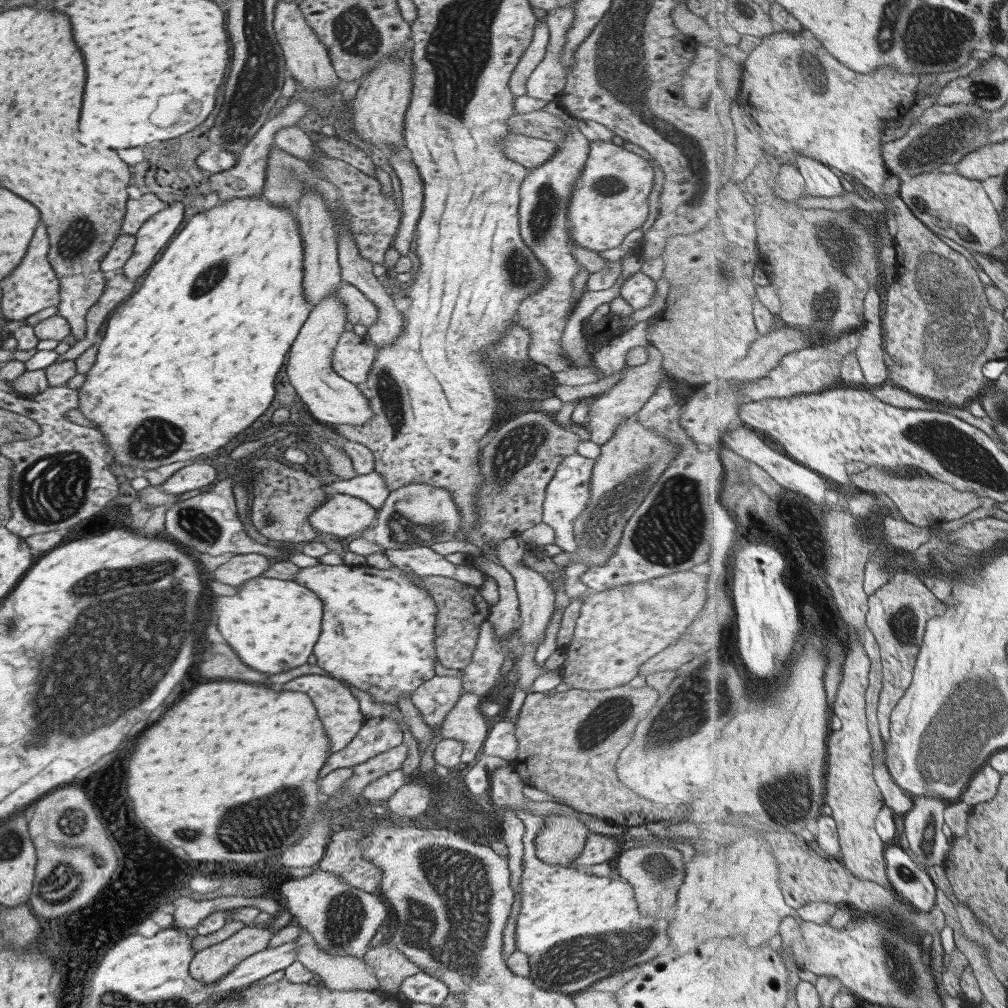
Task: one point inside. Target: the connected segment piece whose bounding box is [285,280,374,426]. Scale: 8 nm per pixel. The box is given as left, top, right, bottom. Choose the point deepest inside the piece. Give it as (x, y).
(331, 399)

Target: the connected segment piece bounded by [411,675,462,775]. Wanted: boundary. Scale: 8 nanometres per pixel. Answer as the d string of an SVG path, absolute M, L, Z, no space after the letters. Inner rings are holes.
M438 676L420 684L412 692L411 701L422 714L423 722L430 728L432 739L421 756L420 771L426 775L434 771L434 748L442 740L440 724L444 716L456 706L462 695L462 679L457 676Z

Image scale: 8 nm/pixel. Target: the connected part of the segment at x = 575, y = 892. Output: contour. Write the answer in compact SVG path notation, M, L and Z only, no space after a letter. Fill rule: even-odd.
M518 811L518 818L525 826L523 836L523 872L520 878L520 914L516 922L516 950L530 957L529 979L535 986L548 992L576 994L593 983L613 976L619 971L633 970L641 963L660 955L670 943L666 928L670 918L646 917L638 910L632 885L622 878L614 880L598 877L583 868L564 867L544 863L536 856L534 838L544 827L543 816L528 811Z

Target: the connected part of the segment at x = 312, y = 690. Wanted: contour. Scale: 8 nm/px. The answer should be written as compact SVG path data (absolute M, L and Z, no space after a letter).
M319 674L300 676L300 678L292 680L292 682L286 682L284 690L304 692L314 700L314 704L316 704L316 708L320 712L318 717L322 719L326 735L330 737L330 750L328 750L330 754L342 750L360 732L362 725L367 720L360 711L360 704L356 696L347 687L344 687L341 681L330 676Z

